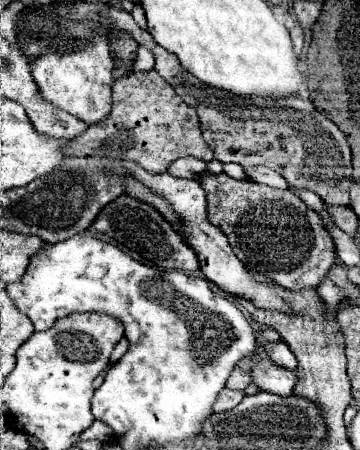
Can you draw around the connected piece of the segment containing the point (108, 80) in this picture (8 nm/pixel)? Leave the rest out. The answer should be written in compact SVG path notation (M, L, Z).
M108 26L100 30L86 42L82 50L76 52L46 52L38 58L32 58L30 72L44 100L70 112L72 116L84 120L88 126L104 120L112 104L112 70L114 60L108 46Z

